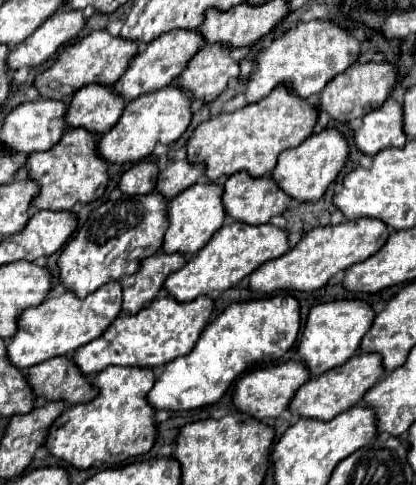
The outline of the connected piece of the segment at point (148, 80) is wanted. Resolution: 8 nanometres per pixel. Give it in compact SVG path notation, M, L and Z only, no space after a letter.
M173 30L173 32L161 34L161 38L155 38L153 42L141 46L141 50L129 62L129 68L125 70L125 74L113 84L113 92L119 94L125 102L131 102L133 98L139 98L145 92L155 92L173 84L173 78L181 74L189 58L197 54L199 46L203 46L203 42L201 42L201 34L195 30Z

